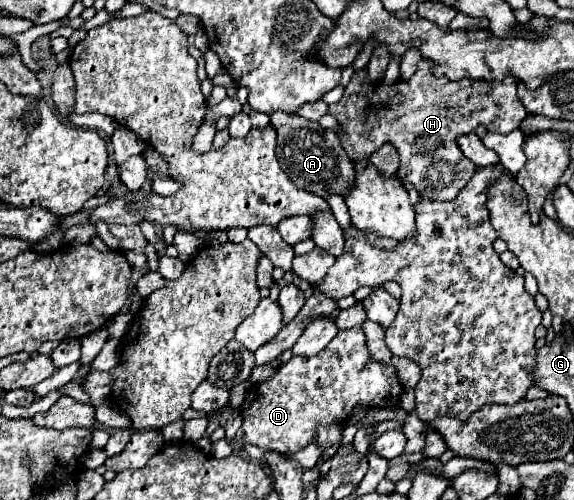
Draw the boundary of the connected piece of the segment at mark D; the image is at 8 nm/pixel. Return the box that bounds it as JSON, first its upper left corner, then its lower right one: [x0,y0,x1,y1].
[237,328,403,454]

